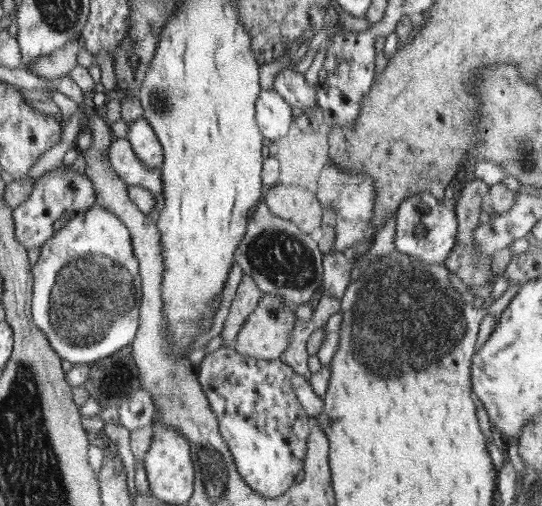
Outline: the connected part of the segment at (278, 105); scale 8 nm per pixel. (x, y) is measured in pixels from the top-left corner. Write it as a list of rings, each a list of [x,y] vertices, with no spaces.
[[[274,88],[260,90],[255,103],[255,118],[266,139],[276,141],[285,136],[292,117],[291,105]]]

